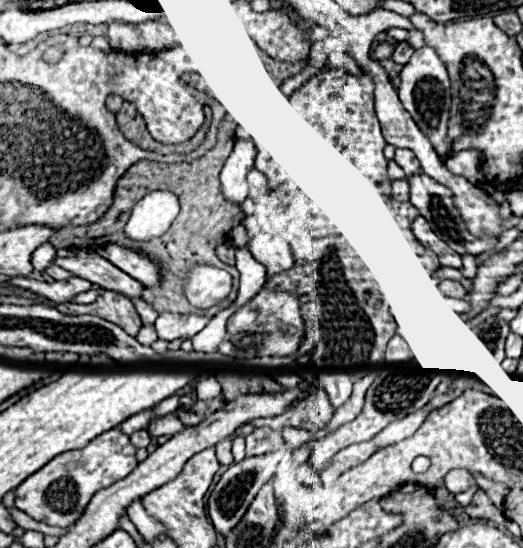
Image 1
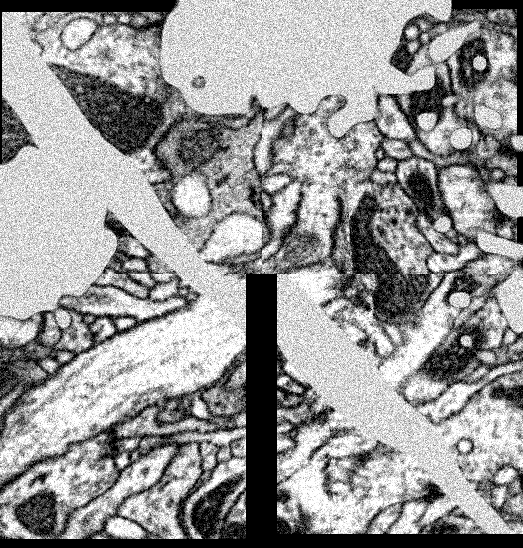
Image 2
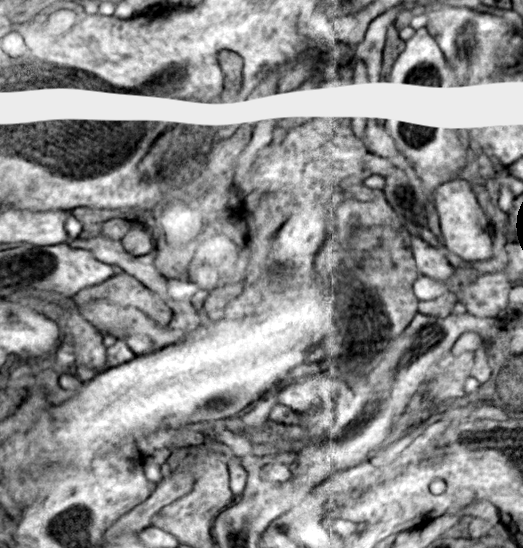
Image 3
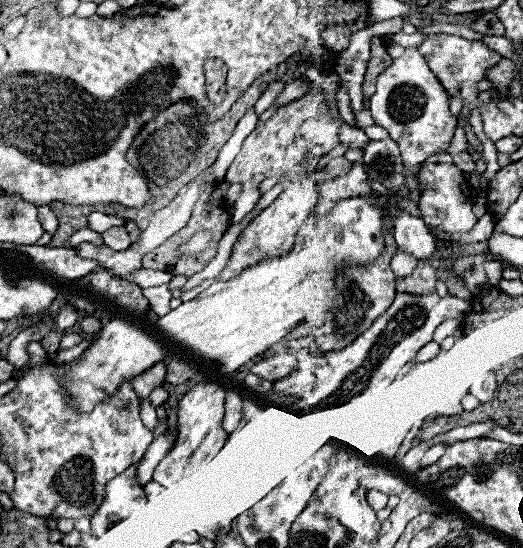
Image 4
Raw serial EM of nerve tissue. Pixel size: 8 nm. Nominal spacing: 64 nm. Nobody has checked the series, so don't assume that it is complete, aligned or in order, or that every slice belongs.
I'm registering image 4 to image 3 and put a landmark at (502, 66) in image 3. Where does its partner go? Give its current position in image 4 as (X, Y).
(492, 90)

